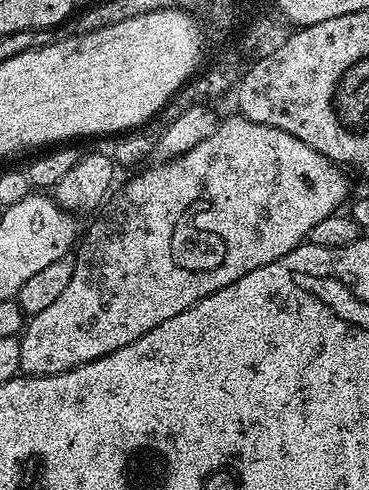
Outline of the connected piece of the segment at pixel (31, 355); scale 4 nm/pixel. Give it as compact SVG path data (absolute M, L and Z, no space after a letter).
M233 113L230 119L222 118L217 124L215 133L211 133L211 137L203 137L203 141L187 149L187 153L158 162L158 164L158 167L149 167L142 175L135 176L121 192L118 190L100 208L96 216L98 219L86 231L84 228L79 239L79 246L75 251L74 273L71 275L71 281L64 286L63 293L60 293L47 309L32 316L26 322L25 329L19 336L21 341L19 361L21 371L26 376L61 375L65 371L95 361L99 357L107 357L107 353L115 353L115 349L123 349L123 345L131 345L131 341L139 341L143 333L151 333L155 325L163 325L163 321L175 317L175 313L183 313L183 309L191 309L191 305L239 281L239 277L251 273L251 269L271 265L271 261L279 261L279 257L300 247L308 240L311 229L315 229L315 225L323 221L323 217L334 214L340 208L337 206L345 198L346 200L350 198L349 179L338 164L323 157L321 153L315 153L315 149L311 149L309 145L303 145L299 137L291 137L291 133L283 133L283 129L275 129L271 125L259 125L255 121L243 118L239 113Z

